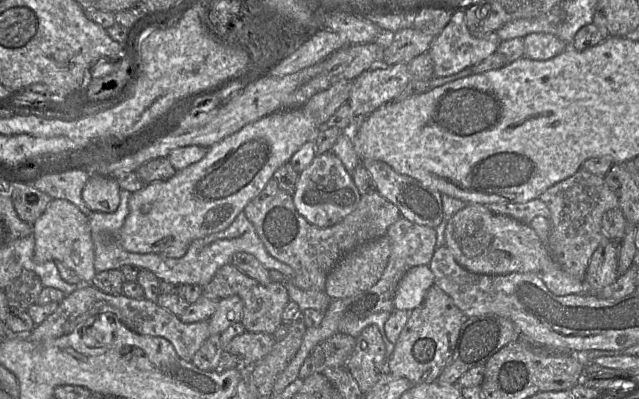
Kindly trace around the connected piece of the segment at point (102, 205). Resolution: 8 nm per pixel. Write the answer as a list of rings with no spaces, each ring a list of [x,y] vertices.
[[[91,175],[82,190],[82,198],[92,211],[112,213],[120,204],[121,188],[113,176]]]

